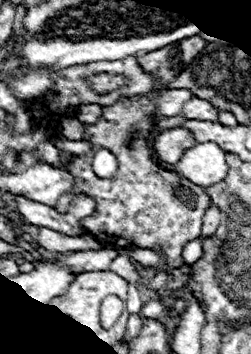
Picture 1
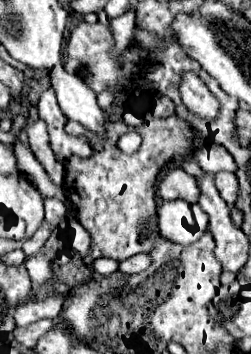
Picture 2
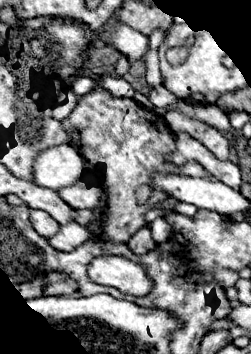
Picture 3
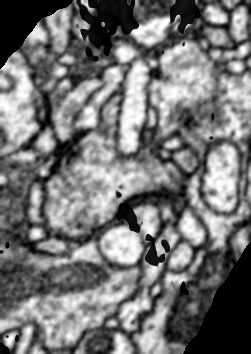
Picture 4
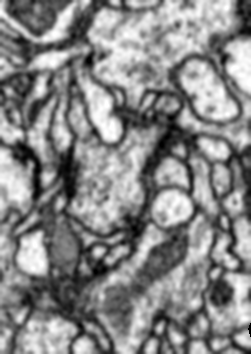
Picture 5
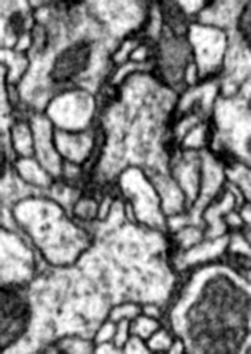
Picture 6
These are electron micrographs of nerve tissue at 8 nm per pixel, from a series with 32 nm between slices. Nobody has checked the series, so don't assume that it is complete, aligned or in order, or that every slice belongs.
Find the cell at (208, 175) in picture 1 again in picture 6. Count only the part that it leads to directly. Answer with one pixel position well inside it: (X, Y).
(71, 110)

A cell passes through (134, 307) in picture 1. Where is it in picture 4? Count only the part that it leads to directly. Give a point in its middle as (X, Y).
(26, 156)

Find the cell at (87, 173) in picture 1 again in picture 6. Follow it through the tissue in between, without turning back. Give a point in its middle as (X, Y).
(137, 123)

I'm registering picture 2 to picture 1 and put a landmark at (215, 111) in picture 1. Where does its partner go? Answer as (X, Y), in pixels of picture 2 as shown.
(237, 202)

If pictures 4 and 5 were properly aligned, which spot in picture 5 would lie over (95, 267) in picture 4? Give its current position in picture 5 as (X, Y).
(170, 243)

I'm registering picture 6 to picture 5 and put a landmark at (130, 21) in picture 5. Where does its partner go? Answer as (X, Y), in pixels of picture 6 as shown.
(134, 292)

